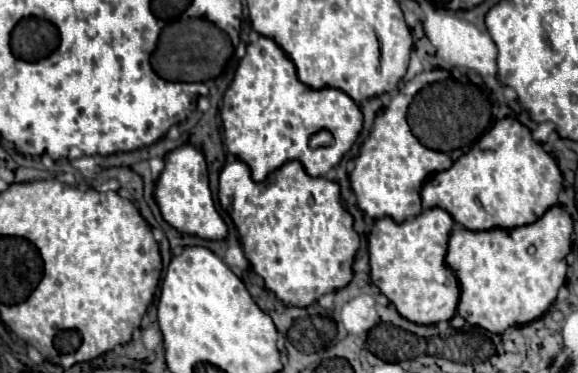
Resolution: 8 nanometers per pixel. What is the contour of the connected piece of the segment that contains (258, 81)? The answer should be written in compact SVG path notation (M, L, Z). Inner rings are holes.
M259 37L247 45L247 53L225 91L221 121L227 151L249 165L253 181L263 181L287 161L299 161L311 177L325 175L351 149L363 127L363 115L347 93L335 87L311 89L301 83L291 59L267 37ZM321 129L333 135L333 143L311 149L309 137Z

